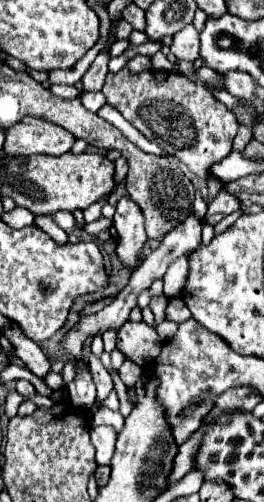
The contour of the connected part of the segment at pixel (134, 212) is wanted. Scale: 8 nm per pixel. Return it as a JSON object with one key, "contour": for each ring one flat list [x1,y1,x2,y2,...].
{"contour":[[125,195,117,203,117,211,113,217,113,225,117,229,117,255,127,267,137,267,139,251,147,241,145,235,145,217,137,203,129,195]]}

